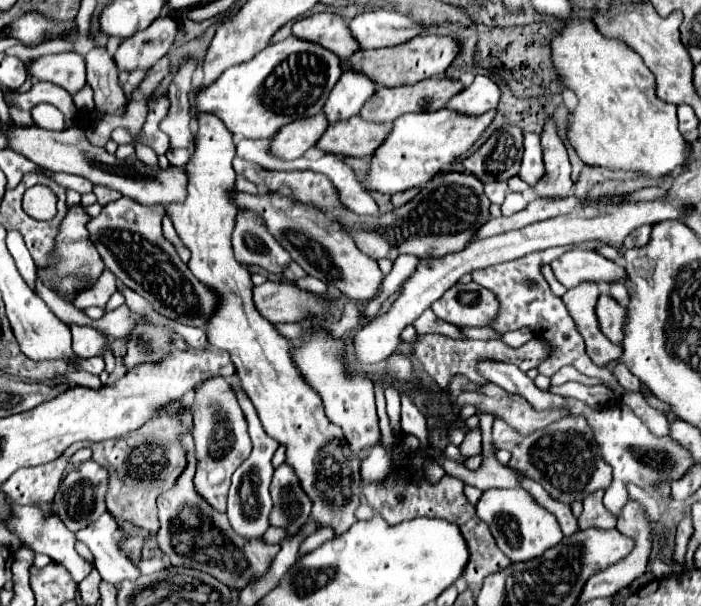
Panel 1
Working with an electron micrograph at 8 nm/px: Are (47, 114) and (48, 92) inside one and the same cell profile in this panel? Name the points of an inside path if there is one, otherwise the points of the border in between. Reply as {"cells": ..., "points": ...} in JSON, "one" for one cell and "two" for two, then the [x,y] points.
{"cells":"two","points":[[30,112],[34,106],[42,102],[53,104],[65,115],[65,125],[67,125],[67,128]]}

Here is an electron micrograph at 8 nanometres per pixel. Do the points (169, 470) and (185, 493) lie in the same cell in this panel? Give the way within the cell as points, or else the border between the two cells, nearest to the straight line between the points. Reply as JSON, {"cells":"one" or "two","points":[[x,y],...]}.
{"cells":"two","points":[[160,524],[156,500],[160,494],[168,491],[175,484],[175,481],[179,478],[186,465],[185,452],[178,440],[179,435],[183,433]]}

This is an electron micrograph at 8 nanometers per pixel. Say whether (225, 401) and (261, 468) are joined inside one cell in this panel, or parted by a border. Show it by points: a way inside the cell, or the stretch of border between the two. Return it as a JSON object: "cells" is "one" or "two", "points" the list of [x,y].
{"cells":"two","points":[[226,512],[232,476],[249,458],[252,451],[248,423],[243,415],[243,410],[239,405],[236,393],[228,382],[228,378]]}

